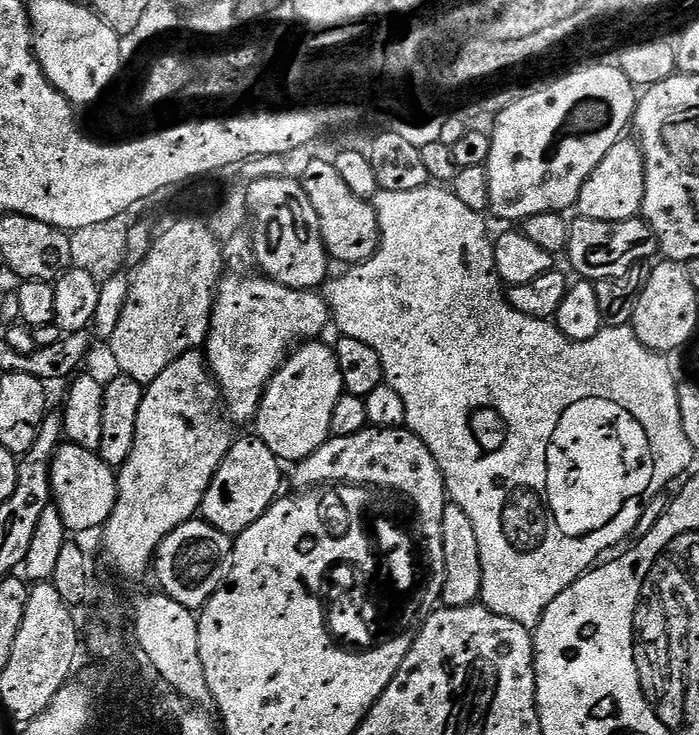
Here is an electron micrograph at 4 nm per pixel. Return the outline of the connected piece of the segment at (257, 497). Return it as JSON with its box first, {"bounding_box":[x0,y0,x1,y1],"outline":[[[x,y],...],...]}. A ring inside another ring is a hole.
{"bounding_box":[199,434,286,538],"outline":[[[249,434],[241,438],[233,439],[226,458],[218,466],[210,486],[200,503],[199,515],[202,519],[214,526],[222,534],[233,538],[240,536],[246,526],[254,526],[258,518],[281,495],[280,483],[286,480],[286,472],[283,472],[282,461],[262,442],[262,438],[255,434]]]}

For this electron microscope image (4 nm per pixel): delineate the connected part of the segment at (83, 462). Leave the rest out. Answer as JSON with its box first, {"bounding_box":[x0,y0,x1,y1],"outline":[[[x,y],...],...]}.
{"bounding_box":[48,443,116,533],"outline":[[[61,443],[58,451],[52,455],[48,483],[54,506],[69,533],[103,529],[116,505],[116,472],[102,462],[99,454],[77,444]]]}

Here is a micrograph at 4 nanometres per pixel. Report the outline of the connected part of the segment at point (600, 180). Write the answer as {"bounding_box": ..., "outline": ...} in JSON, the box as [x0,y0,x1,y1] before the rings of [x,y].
{"bounding_box":[574,138,644,222],"outline":[[[622,138],[598,162],[598,166],[586,178],[574,208],[583,219],[598,222],[622,222],[641,215],[644,207],[644,151],[635,139]]]}

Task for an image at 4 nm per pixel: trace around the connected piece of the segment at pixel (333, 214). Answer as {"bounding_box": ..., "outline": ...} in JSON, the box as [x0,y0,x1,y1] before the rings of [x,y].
{"bounding_box":[298,160,380,266],"outline":[[[312,160],[298,176],[302,190],[306,190],[306,198],[310,198],[310,206],[318,214],[318,222],[322,230],[324,244],[328,248],[329,257],[333,261],[341,260],[344,266],[361,264],[369,260],[380,245],[380,223],[369,201],[358,198],[350,186],[346,186],[342,174],[338,174],[335,163],[328,160]]]}

